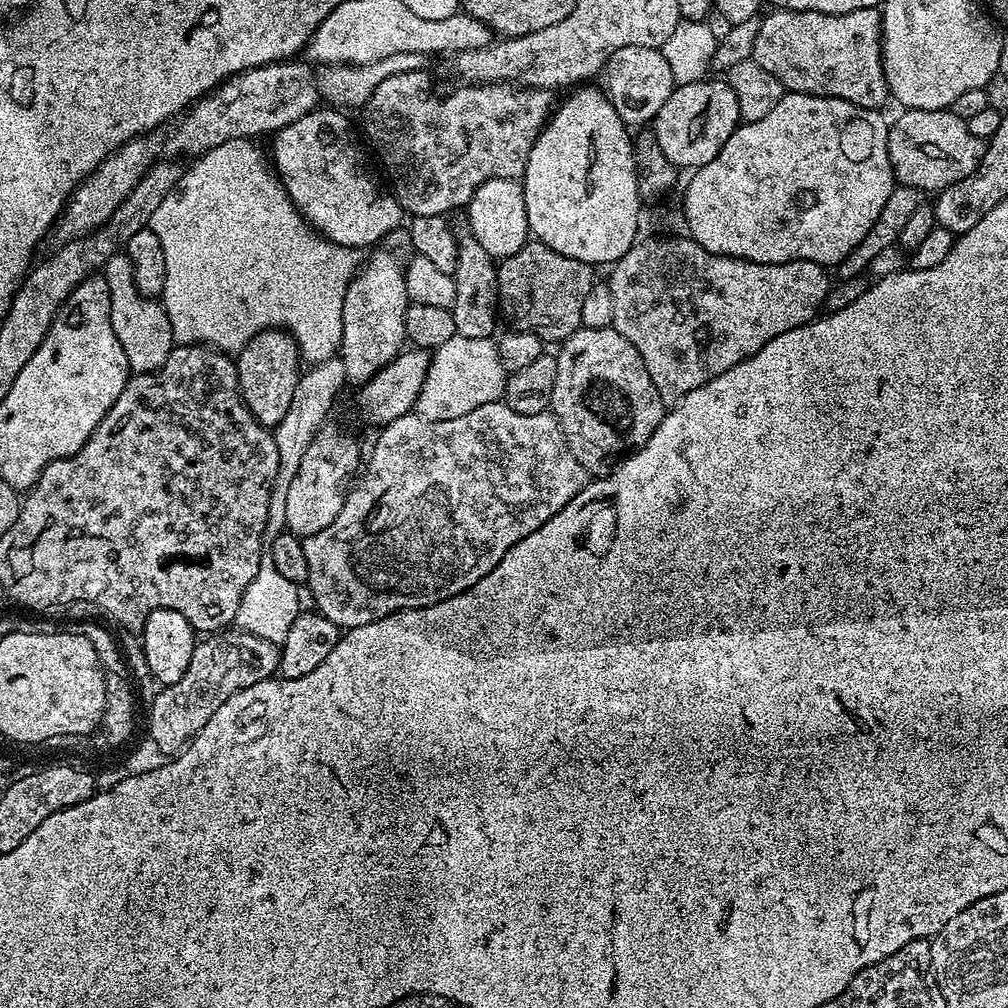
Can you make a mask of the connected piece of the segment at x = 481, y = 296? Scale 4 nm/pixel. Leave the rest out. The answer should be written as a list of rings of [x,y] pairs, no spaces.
[[[467,219],[455,221],[454,231],[458,250],[458,266],[453,272],[455,278],[455,306],[452,307],[457,337],[466,342],[489,339],[494,333],[494,316],[498,314],[497,263],[487,254],[474,238]]]

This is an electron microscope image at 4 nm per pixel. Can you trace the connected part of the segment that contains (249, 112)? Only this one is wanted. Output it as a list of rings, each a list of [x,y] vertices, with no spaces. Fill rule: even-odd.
[[[300,62],[263,64],[261,68],[241,72],[198,100],[179,121],[181,124],[173,130],[172,137],[166,140],[167,155],[199,158],[214,146],[222,146],[231,140],[260,138],[256,136],[264,136],[267,132],[275,134],[290,126],[290,122],[298,122],[298,118],[307,112],[315,112],[318,95],[313,71],[308,70],[307,63],[296,63]]]

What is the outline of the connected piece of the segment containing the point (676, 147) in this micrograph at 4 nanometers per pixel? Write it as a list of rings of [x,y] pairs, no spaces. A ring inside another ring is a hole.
[[[705,78],[693,84],[676,86],[656,117],[650,124],[650,130],[658,138],[666,158],[677,170],[695,170],[706,166],[726,146],[730,134],[741,123],[738,110],[738,98],[728,85],[727,79]]]

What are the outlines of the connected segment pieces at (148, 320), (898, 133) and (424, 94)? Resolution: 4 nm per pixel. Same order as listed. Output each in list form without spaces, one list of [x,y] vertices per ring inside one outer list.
[[[126,254],[110,258],[103,266],[102,275],[110,290],[110,326],[114,326],[114,338],[118,338],[118,343],[122,346],[122,354],[126,354],[129,369],[133,373],[158,370],[164,365],[174,347],[172,327],[168,321],[168,315],[164,313],[163,303],[143,296],[138,290],[138,286],[134,286],[134,270],[130,266],[130,258]]]
[[[909,108],[899,113],[901,116],[891,121],[888,130],[888,153],[892,163],[892,173],[896,176],[897,185],[906,188],[918,188],[921,193],[936,194],[943,188],[948,188],[962,178],[975,171],[986,147],[982,138],[974,138],[968,129],[968,121],[955,116],[951,110],[918,110]]]
[[[424,70],[419,71],[408,71],[406,73],[394,73],[392,76],[386,78],[385,81],[378,82],[377,89],[374,90],[370,98],[368,99],[367,104],[363,106],[362,113],[364,113],[364,132],[368,135],[368,140],[372,143],[372,148],[376,151],[376,156],[378,159],[384,163],[384,168],[388,171],[388,180],[392,183],[392,188],[390,187],[391,195],[396,197],[396,201],[399,202],[401,209],[405,213],[411,214],[412,216],[442,216],[445,214],[452,214],[452,211],[455,208],[460,208],[460,210],[467,209],[468,204],[472,201],[473,194],[478,190],[478,186],[482,186],[482,182],[490,182],[494,179],[506,179],[506,180],[520,180],[523,177],[524,171],[526,170],[526,162],[530,158],[530,150],[534,146],[534,142],[540,136],[540,129],[544,127],[545,124],[548,123],[548,117],[554,108],[554,100],[552,104],[552,96],[553,93],[546,88],[526,88],[523,86],[517,86],[511,82],[501,82],[499,84],[486,84],[483,86],[464,86],[468,88],[460,88],[458,87],[455,90],[452,90],[448,96],[437,96],[433,89],[430,87],[430,79],[428,80],[428,76]]]

